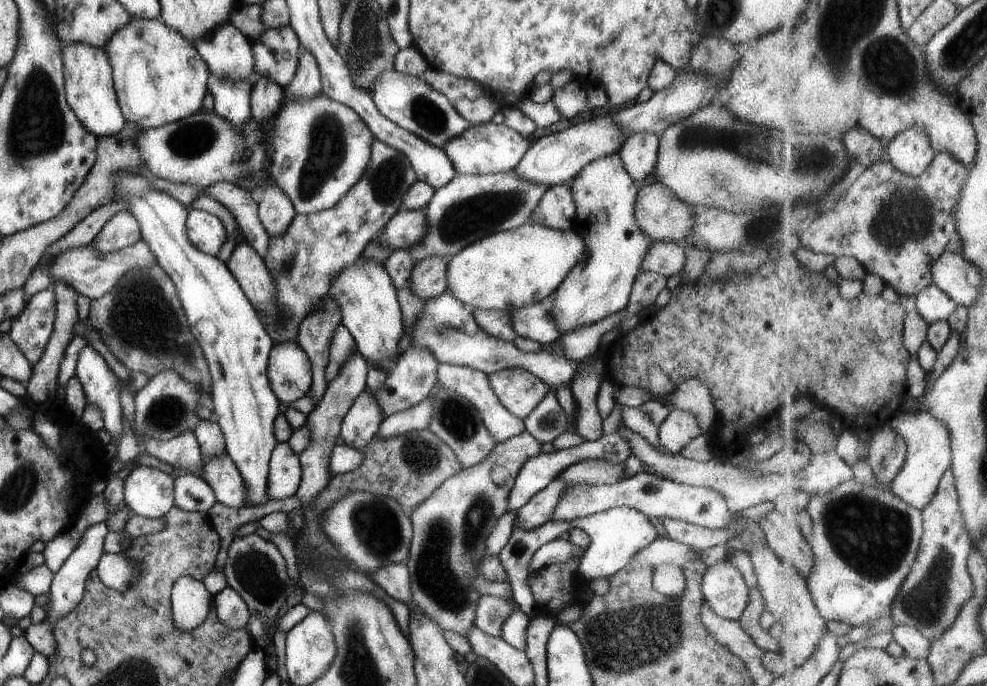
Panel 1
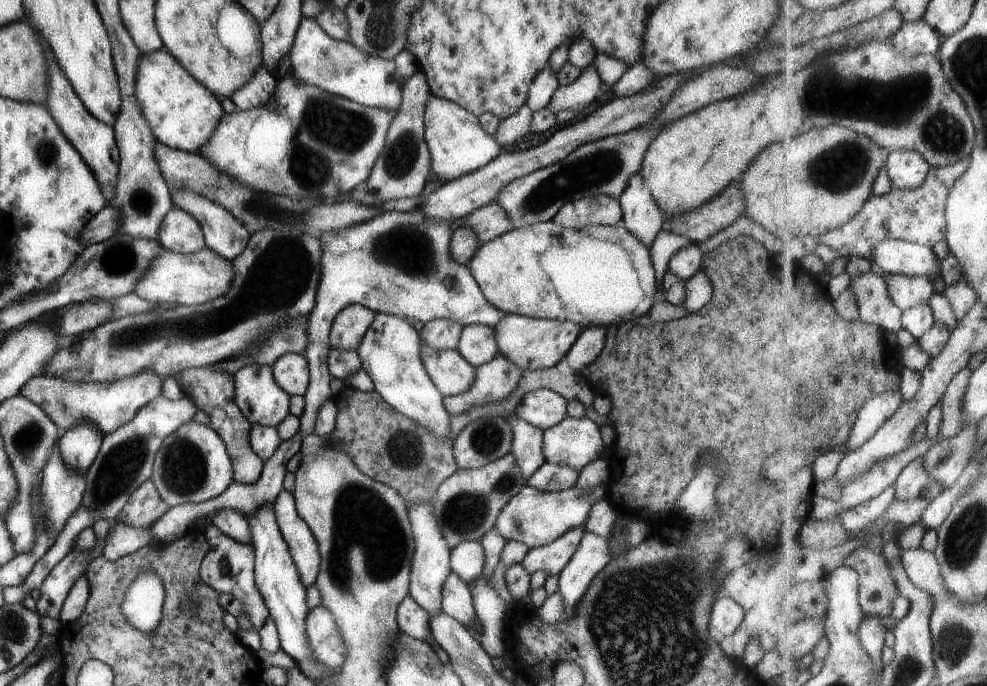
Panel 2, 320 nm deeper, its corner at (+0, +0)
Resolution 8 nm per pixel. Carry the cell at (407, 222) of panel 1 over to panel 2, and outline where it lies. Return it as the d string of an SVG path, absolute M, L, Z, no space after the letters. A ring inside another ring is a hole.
M492 202L463 216L461 228L469 228L480 245L510 230L511 222L507 220L505 210Z

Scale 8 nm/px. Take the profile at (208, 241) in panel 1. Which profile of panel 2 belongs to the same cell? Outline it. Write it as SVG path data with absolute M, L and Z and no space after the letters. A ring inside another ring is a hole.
M176 207L163 216L157 238L160 246L180 254L194 253L206 247L199 222Z

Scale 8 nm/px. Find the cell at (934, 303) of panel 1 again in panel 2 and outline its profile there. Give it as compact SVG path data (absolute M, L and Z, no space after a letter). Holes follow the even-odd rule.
M893 274L886 282L893 304L903 311L921 304L927 306L929 298L933 298L935 294L935 288L927 276Z

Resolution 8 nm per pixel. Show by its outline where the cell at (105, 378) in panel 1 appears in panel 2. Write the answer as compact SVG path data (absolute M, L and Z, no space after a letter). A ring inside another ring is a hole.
M79 422L77 426L67 428L58 439L63 464L69 470L86 472L97 455L103 437L89 422Z

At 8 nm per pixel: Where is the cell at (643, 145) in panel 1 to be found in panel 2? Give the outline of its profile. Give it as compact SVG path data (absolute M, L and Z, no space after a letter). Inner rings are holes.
M639 172L629 176L625 190L621 190L617 199L622 213L620 225L633 234L639 243L651 247L653 239L661 230L664 213L655 204L647 182L643 182Z

